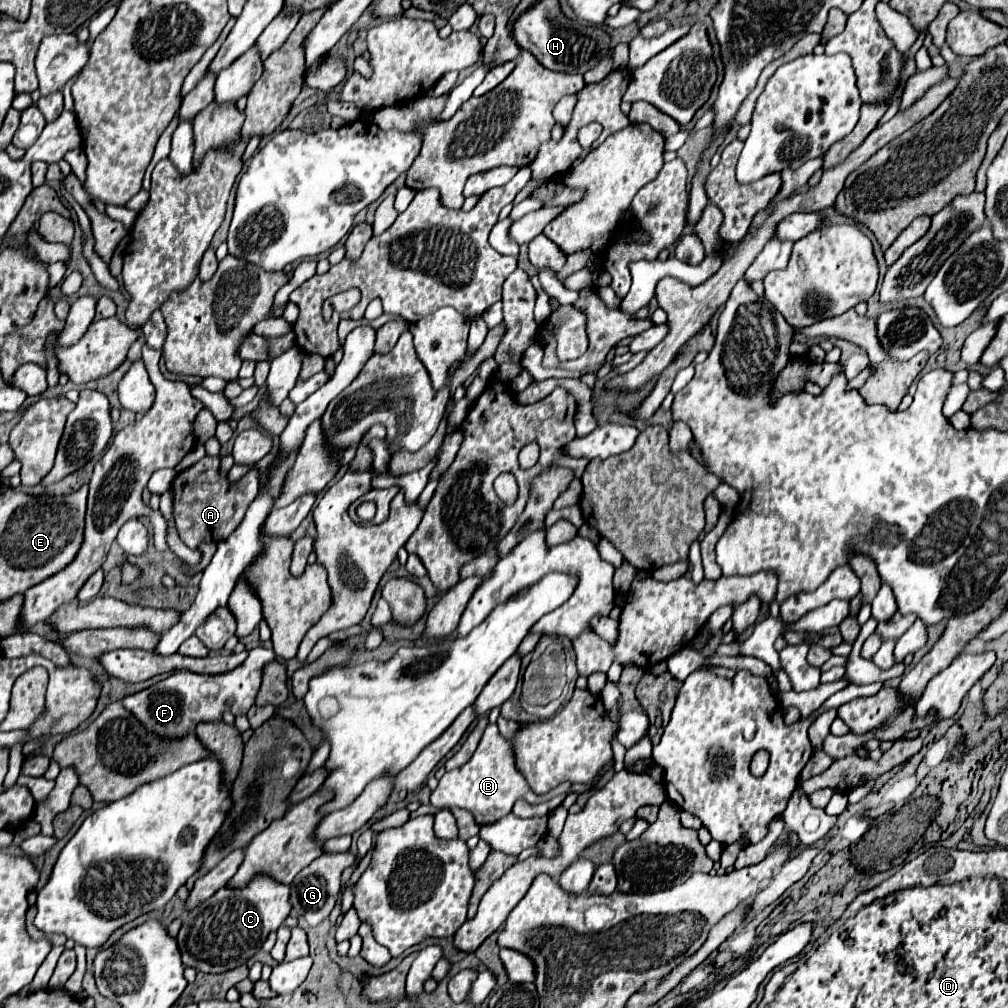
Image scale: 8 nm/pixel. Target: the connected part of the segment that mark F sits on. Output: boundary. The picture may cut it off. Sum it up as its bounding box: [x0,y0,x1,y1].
[122,645,276,739]

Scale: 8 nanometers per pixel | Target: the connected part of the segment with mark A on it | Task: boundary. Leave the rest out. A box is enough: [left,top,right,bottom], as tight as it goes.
[172,457,258,549]

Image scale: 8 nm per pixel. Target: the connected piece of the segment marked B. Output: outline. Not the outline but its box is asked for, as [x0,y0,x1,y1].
[430,723,570,825]

